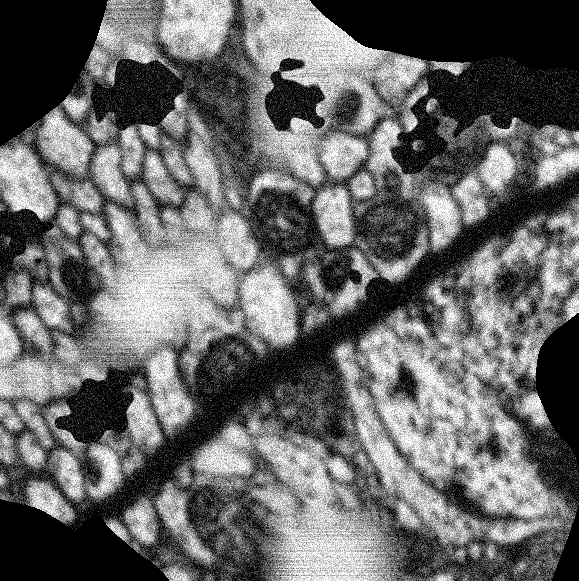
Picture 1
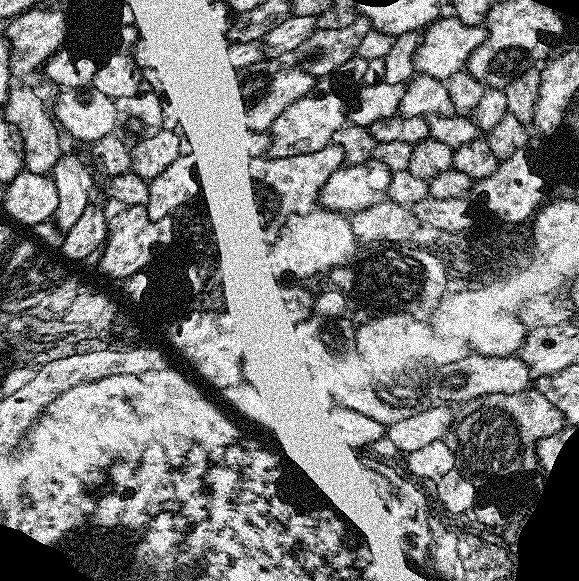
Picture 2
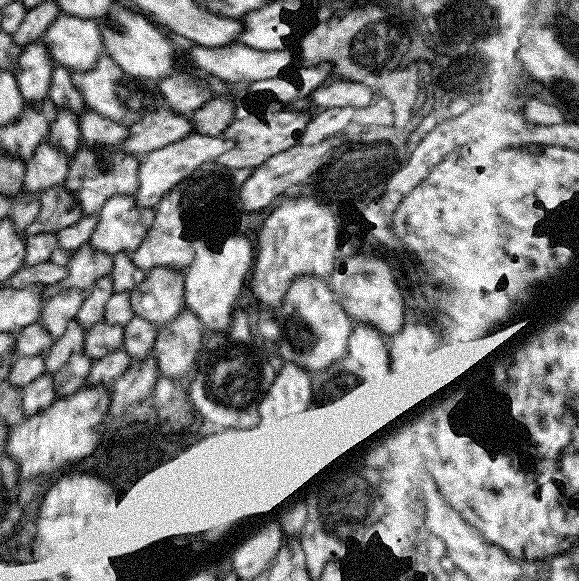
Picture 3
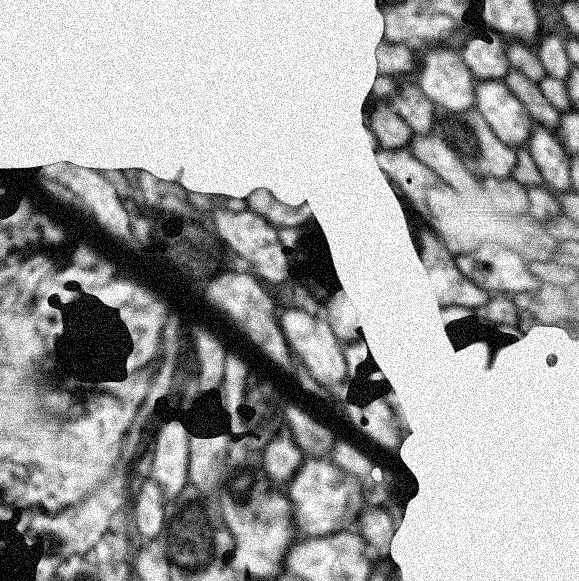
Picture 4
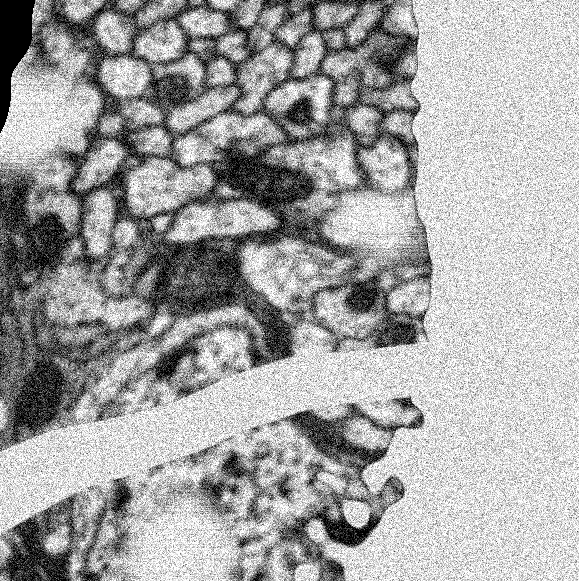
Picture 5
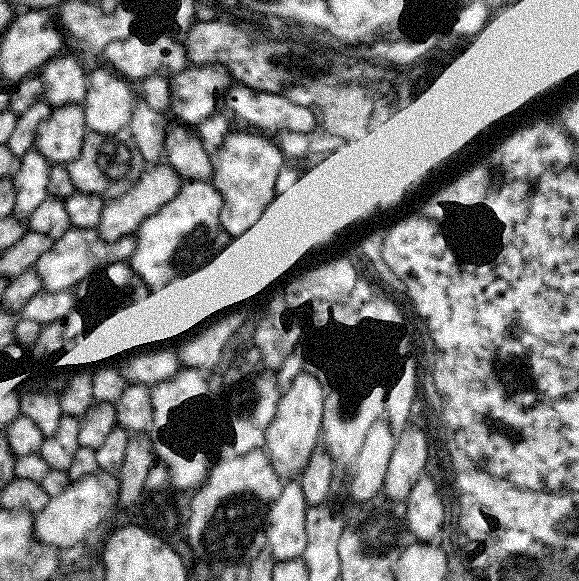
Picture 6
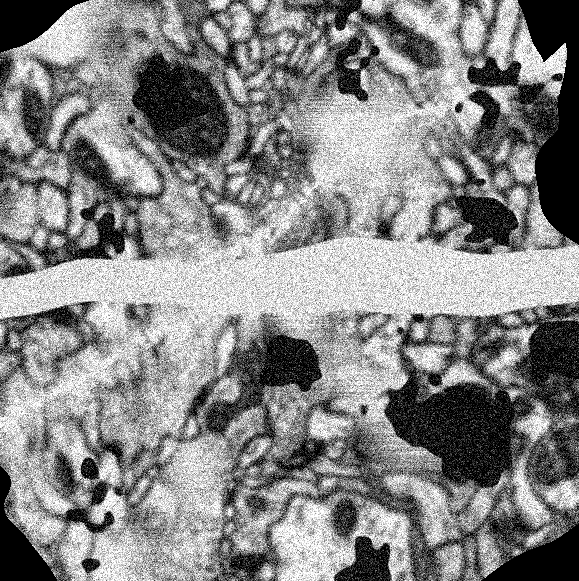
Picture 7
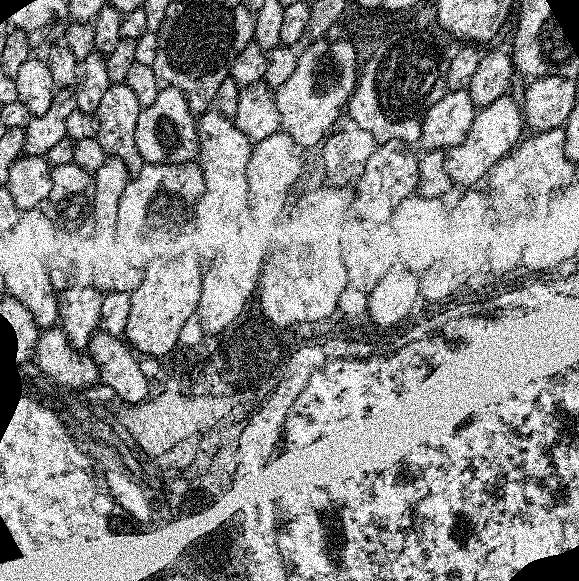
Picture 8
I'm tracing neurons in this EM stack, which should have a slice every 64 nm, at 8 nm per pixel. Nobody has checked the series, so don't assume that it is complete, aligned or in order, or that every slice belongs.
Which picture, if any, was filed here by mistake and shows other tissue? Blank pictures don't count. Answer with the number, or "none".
7

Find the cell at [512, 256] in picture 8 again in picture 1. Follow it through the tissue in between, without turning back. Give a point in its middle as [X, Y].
[472, 203]

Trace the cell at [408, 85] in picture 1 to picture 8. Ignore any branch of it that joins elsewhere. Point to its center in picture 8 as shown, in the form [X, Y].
[548, 101]

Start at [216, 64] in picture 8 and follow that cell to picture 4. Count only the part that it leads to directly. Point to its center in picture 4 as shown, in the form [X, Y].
[548, 303]

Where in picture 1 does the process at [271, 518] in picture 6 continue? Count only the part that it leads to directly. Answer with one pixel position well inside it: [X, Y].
[343, 152]

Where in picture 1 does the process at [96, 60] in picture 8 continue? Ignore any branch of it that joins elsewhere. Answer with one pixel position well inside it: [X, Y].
[53, 309]

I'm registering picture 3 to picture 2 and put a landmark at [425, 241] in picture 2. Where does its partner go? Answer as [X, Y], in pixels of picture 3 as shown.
[179, 379]

